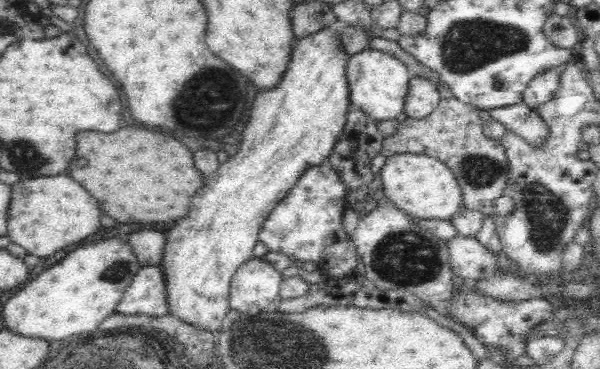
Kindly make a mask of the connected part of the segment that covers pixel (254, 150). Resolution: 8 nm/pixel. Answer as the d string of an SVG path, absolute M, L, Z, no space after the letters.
M331 28L322 29L302 37L292 48L290 62L274 88L258 90L250 108L250 120L241 135L239 150L220 164L216 172L208 176L196 196L192 196L192 210L164 232L164 248L159 265L162 267L168 315L213 333L228 325L226 314L231 309L228 302L230 280L238 267L253 257L252 249L259 241L260 224L296 185L304 170L326 160L346 124L346 114L351 107L344 73L348 60L349 55L344 53L338 35Z

